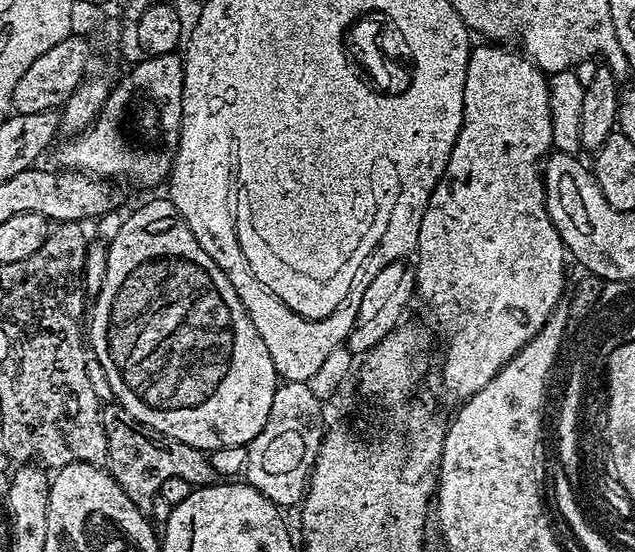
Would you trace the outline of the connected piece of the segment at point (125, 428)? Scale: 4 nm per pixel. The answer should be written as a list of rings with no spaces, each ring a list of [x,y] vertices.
[[[116,403],[106,404],[102,408],[101,418],[103,419],[103,431],[107,431],[107,451],[109,452],[107,468],[119,483],[119,487],[123,487],[123,491],[129,496],[131,503],[135,503],[135,507],[139,507],[141,513],[148,514],[150,512],[152,501],[154,497],[160,494],[161,485],[166,479],[172,477],[187,479],[187,483],[191,487],[214,484],[215,474],[209,462],[209,453],[206,450],[196,449],[187,443],[179,443],[179,439],[164,437],[162,433],[150,435],[148,432],[143,431],[143,426],[127,410]]]

